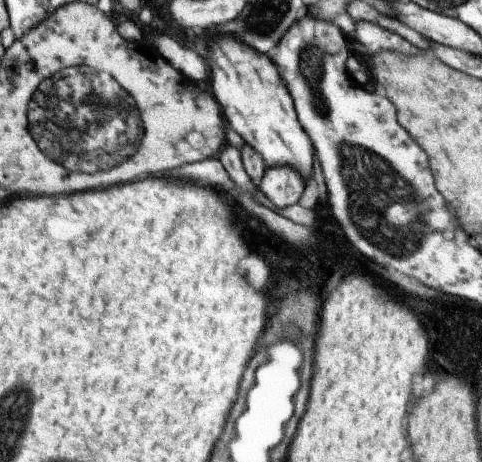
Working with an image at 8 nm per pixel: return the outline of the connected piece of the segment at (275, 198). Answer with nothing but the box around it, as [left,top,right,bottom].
[258,165,304,209]

